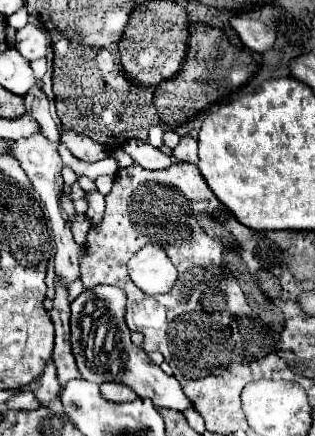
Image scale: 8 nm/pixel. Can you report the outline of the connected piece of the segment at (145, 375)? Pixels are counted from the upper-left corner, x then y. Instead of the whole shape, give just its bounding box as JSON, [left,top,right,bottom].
[71,286,189,412]

